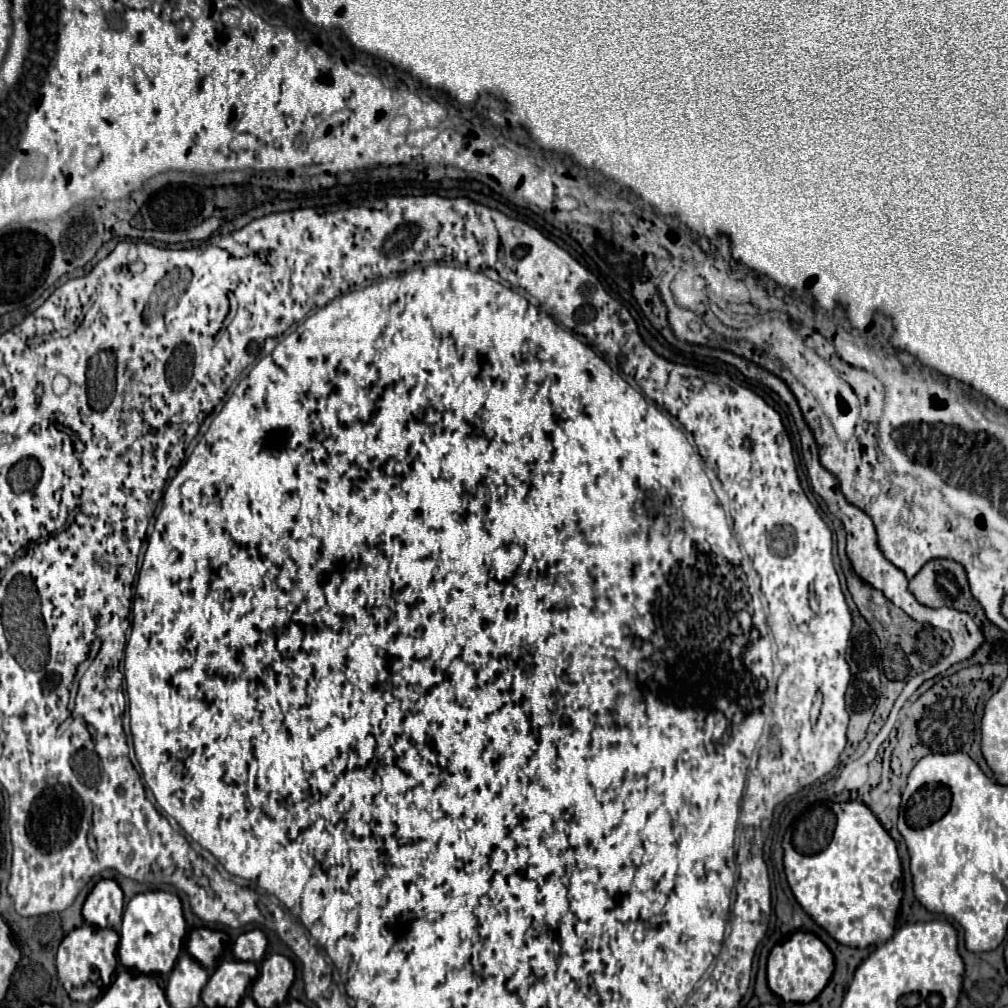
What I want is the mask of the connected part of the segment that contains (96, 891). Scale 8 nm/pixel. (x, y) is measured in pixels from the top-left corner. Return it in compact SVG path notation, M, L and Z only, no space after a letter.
M101 878L83 902L83 918L101 928L117 928L121 924L123 892L115 880Z

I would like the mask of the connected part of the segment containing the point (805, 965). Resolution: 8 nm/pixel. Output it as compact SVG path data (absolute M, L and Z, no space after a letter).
M795 932L783 944L777 944L767 960L767 980L773 994L785 1002L813 1002L827 986L833 974L833 954L829 948L811 932Z

